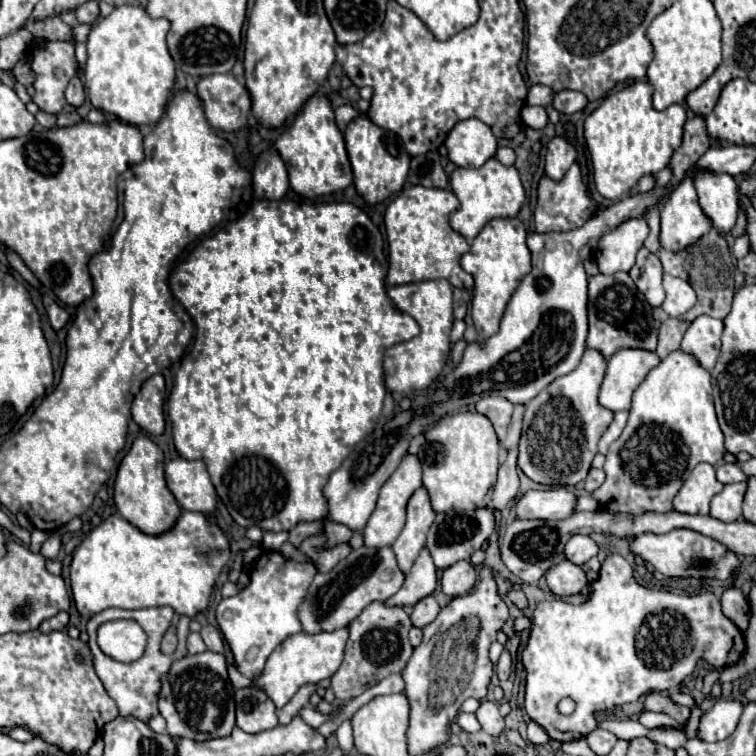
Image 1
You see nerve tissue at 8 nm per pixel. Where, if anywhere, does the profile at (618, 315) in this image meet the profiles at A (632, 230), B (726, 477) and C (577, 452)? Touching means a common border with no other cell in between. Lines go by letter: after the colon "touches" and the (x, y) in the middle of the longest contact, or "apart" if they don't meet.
A: touches (614, 272)
B: apart
C: touches (598, 350)

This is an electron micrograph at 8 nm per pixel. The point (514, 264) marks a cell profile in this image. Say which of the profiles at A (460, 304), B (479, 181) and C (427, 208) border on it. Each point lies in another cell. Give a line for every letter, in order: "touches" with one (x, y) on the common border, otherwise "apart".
A: touches (469, 303)
B: touches (488, 221)
C: touches (465, 270)

